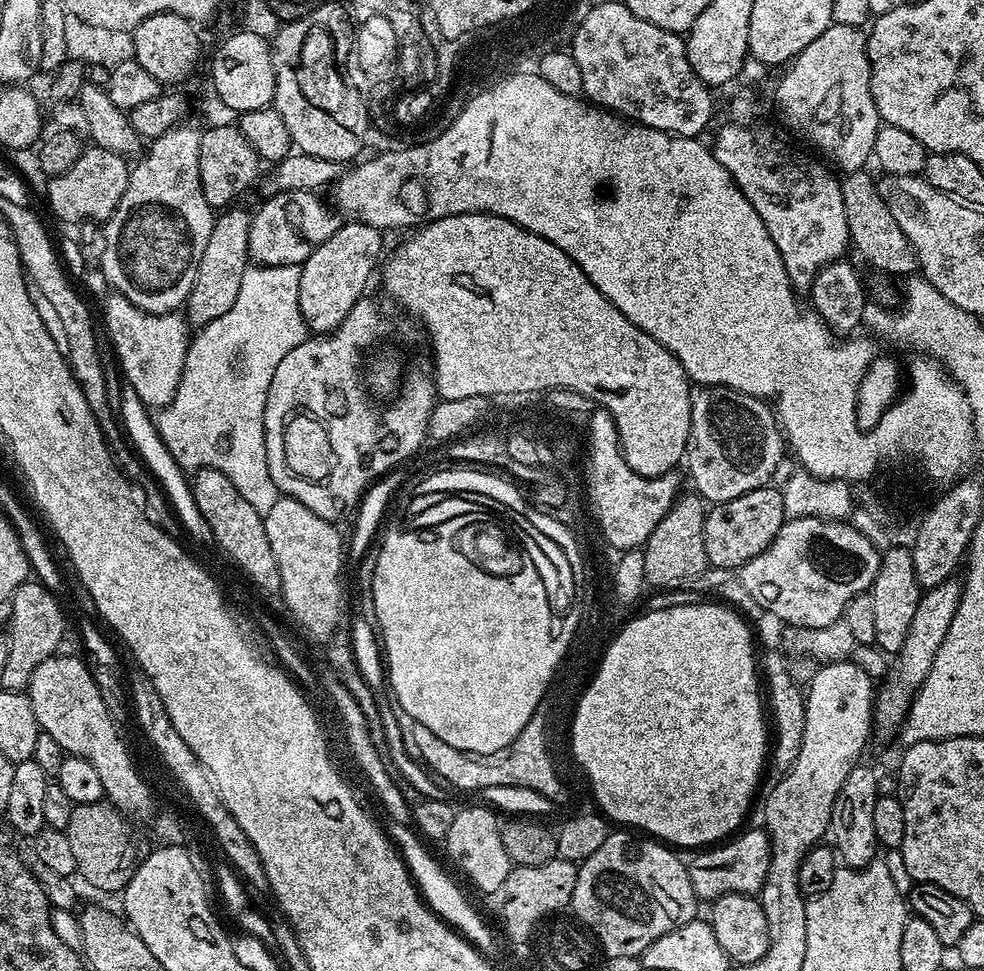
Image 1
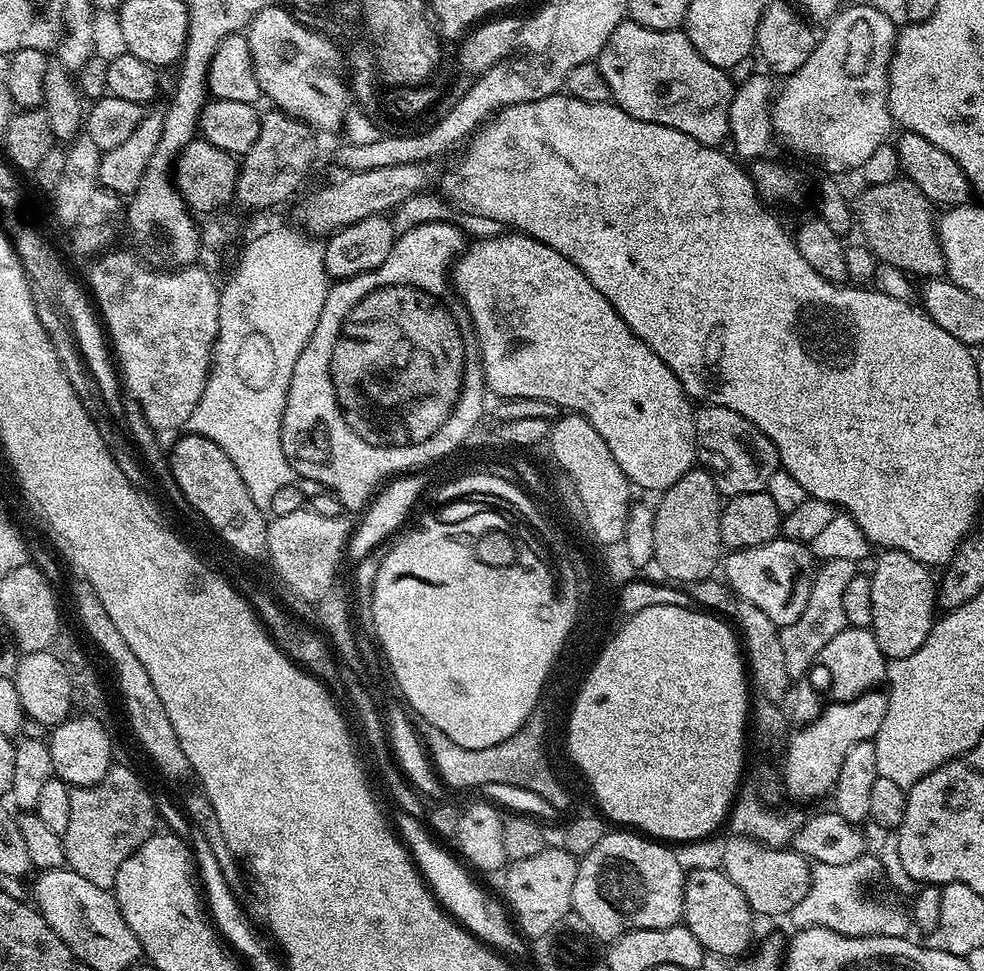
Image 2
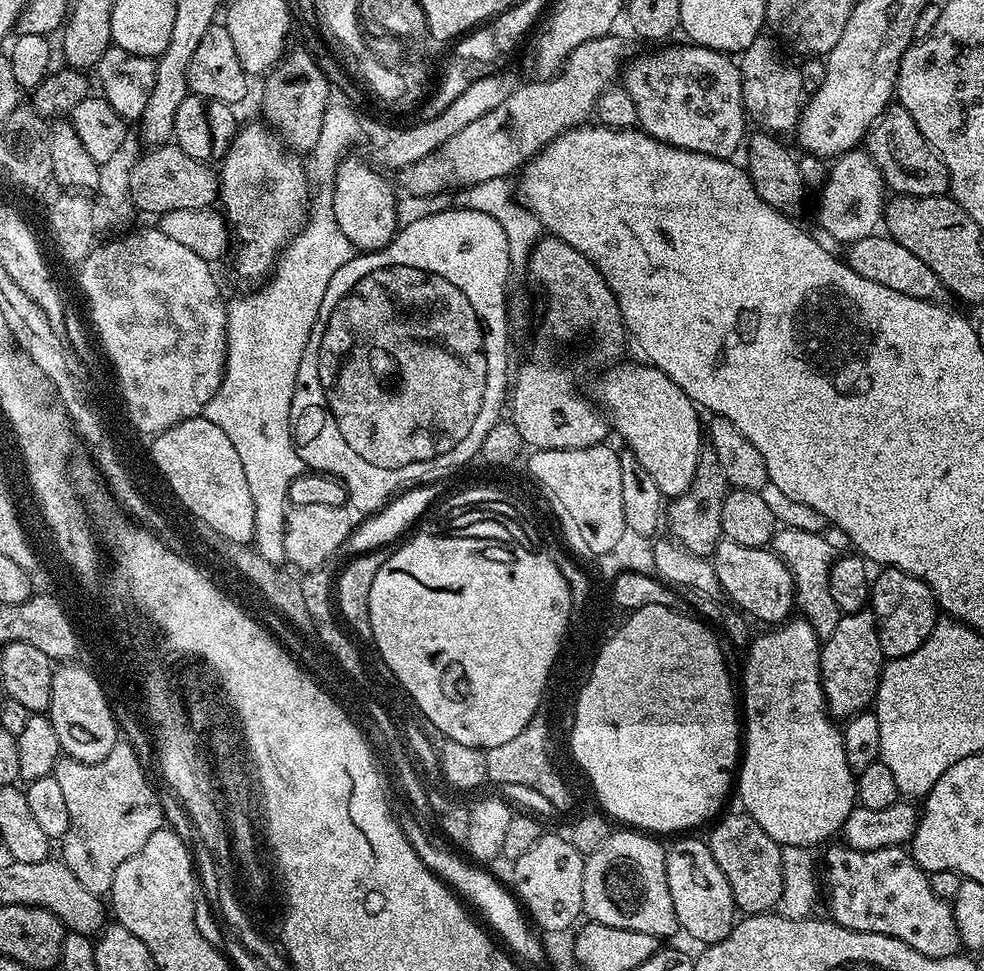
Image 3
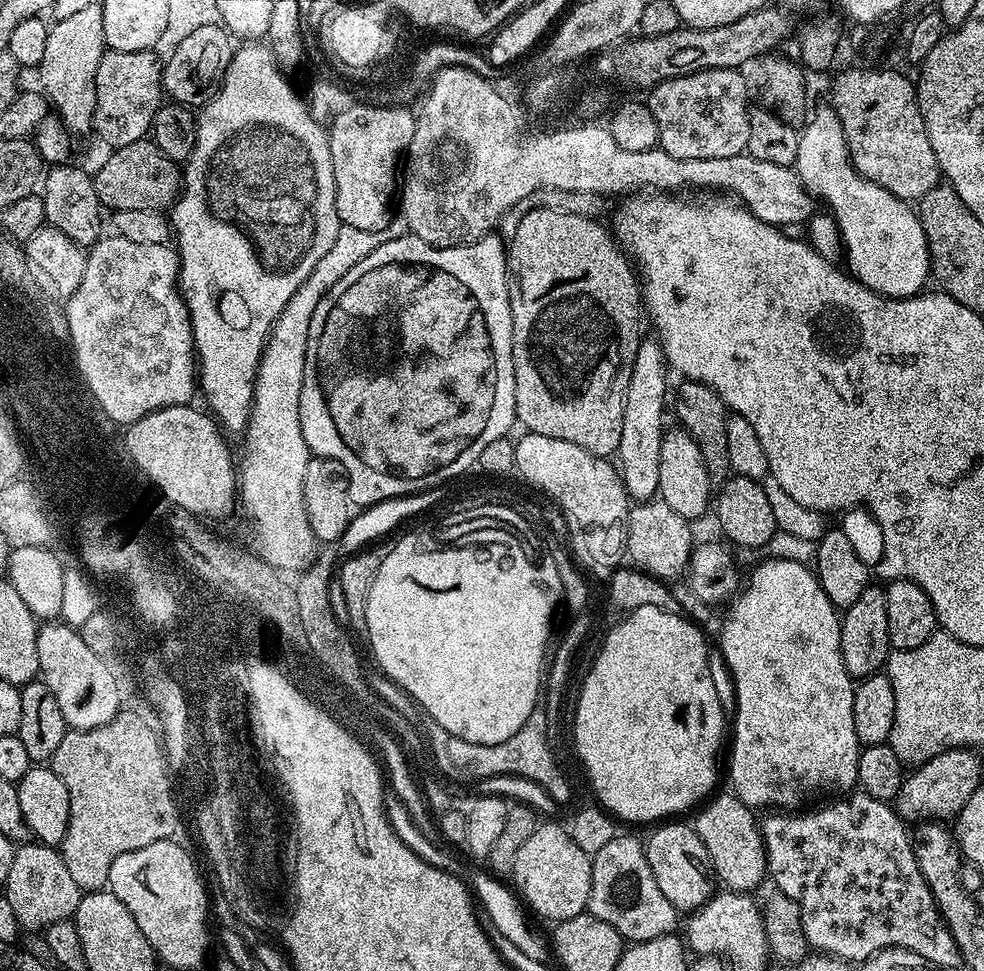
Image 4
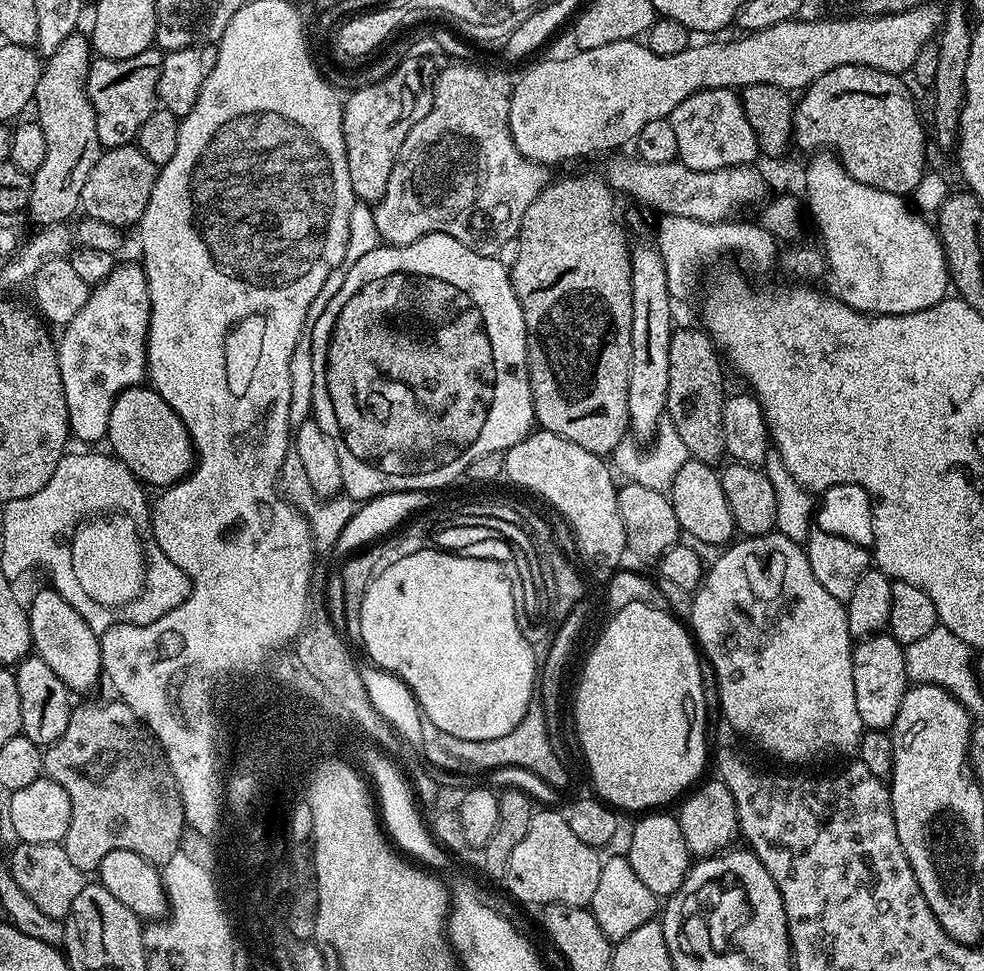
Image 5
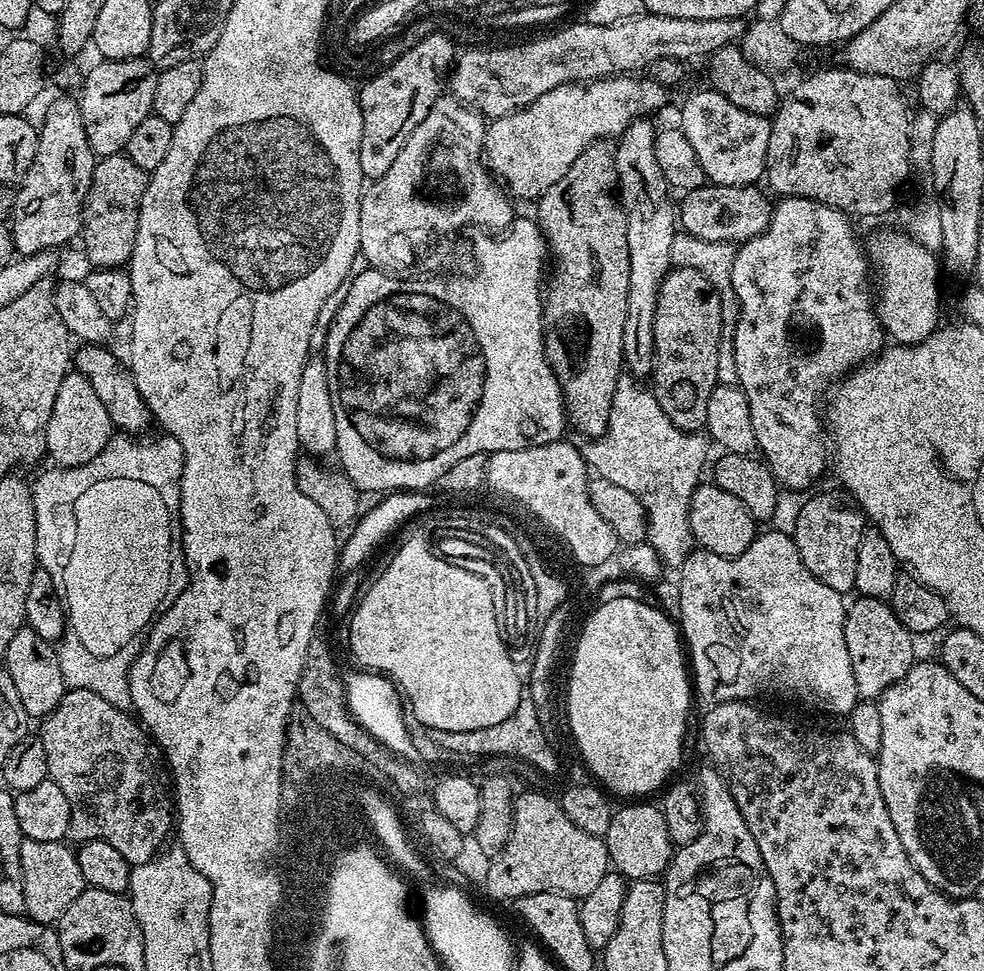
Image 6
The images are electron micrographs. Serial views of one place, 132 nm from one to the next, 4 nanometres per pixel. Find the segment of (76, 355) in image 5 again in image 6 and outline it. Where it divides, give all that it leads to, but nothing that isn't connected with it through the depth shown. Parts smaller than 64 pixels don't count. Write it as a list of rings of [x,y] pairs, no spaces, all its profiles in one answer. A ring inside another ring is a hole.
[[[69,371],[58,386],[58,398],[54,398],[54,410],[46,426],[46,456],[53,465],[61,468],[77,468],[102,454],[106,442],[114,434],[114,425],[106,406],[94,394],[94,386],[78,371]]]

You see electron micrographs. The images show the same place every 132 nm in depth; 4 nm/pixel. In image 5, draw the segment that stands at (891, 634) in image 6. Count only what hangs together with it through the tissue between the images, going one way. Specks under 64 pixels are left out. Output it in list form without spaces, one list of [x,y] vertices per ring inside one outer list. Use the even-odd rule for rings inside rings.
[[[891,634],[861,639],[852,649],[854,698],[858,698],[858,718],[862,718],[865,729],[888,730],[898,718],[902,698],[910,687],[904,650],[905,645],[899,644]]]

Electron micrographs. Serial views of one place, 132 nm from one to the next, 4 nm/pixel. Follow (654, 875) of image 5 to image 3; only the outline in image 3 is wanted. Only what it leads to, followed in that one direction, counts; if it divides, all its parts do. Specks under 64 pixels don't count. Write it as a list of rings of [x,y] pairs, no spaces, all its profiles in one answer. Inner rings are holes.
[[[676,838],[671,845],[666,848],[666,855],[664,861],[666,862],[666,886],[670,886],[670,902],[674,902],[674,914],[676,915],[676,923],[681,933],[685,932],[692,940],[697,940],[700,946],[707,946],[710,944],[717,944],[722,938],[726,938],[732,933],[732,926],[738,919],[738,909],[734,902],[734,894],[730,890],[730,882],[726,882],[726,874],[722,874],[722,870],[718,870],[718,862],[714,862],[714,854],[710,854],[707,843],[703,839],[700,840],[684,840],[688,838]]]

